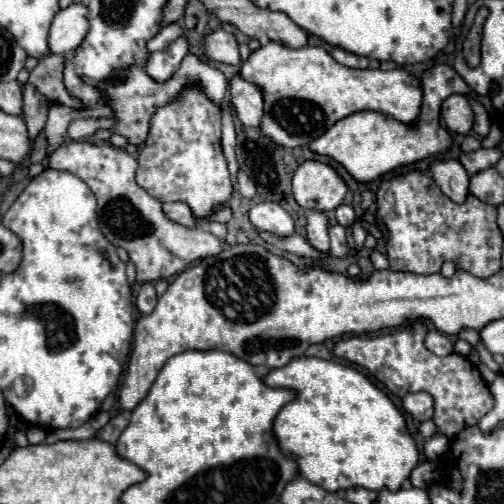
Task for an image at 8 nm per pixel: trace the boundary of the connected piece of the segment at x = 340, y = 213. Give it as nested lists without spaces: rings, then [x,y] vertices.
[[[340,205],[340,207],[336,209],[336,219],[338,219],[340,225],[350,227],[350,225],[356,221],[356,213],[354,213],[354,209],[352,209],[350,205]]]

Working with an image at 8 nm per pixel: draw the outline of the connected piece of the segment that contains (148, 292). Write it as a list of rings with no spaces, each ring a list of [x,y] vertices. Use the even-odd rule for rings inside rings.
[[[146,283],[140,287],[138,291],[138,297],[136,297],[136,307],[142,315],[148,315],[152,313],[152,309],[156,307],[156,291],[154,291],[154,285]]]

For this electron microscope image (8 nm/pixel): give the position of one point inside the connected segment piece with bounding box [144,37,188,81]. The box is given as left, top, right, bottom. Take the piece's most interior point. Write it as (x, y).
(160, 65)

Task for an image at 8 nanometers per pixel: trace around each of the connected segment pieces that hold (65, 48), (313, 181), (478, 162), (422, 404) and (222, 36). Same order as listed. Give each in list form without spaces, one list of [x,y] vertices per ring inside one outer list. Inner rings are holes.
[[[72,3],[68,9],[60,9],[52,21],[48,45],[52,53],[70,53],[80,47],[88,35],[88,7],[84,3]]]
[[[304,161],[292,177],[292,193],[300,207],[316,209],[316,211],[330,211],[336,209],[344,195],[346,183],[336,173],[336,169],[322,161]]]
[[[478,149],[478,151],[472,151],[472,153],[460,153],[458,161],[464,165],[468,175],[474,175],[482,169],[494,167],[500,157],[502,157],[500,149]]]
[[[408,393],[408,395],[404,395],[402,397],[402,407],[416,421],[426,421],[434,413],[432,397],[428,393]]]
[[[216,29],[202,39],[202,51],[212,61],[222,61],[222,63],[230,63],[230,65],[240,63],[236,39],[222,29]]]

